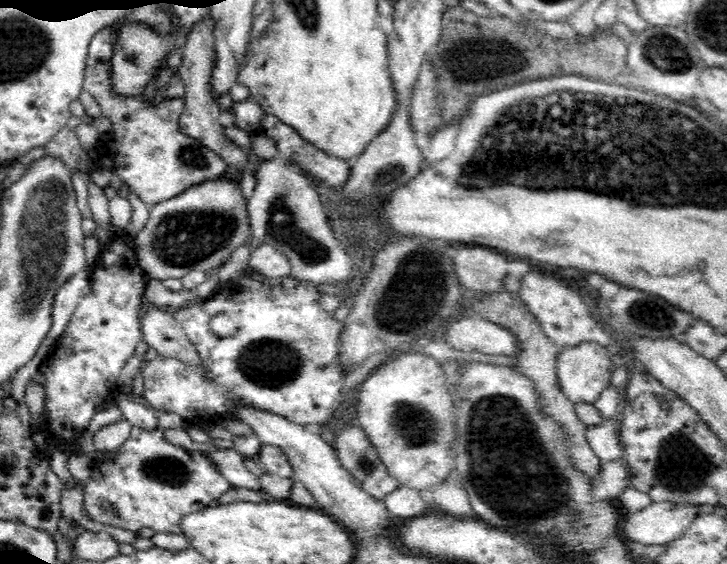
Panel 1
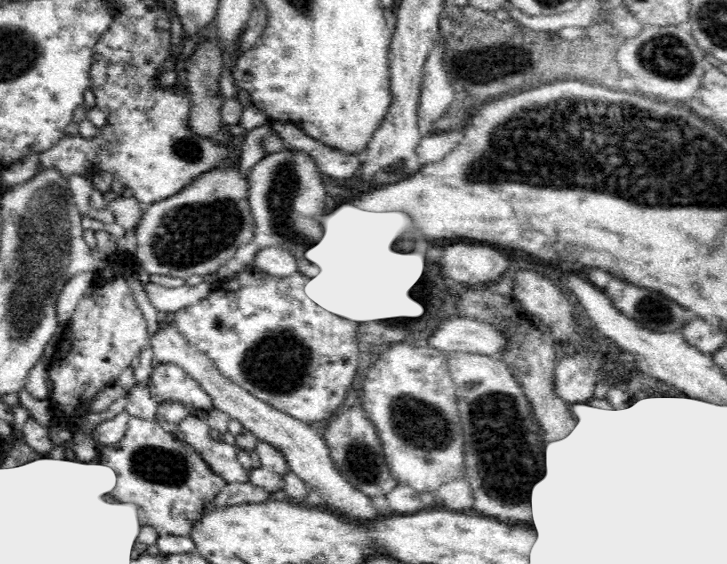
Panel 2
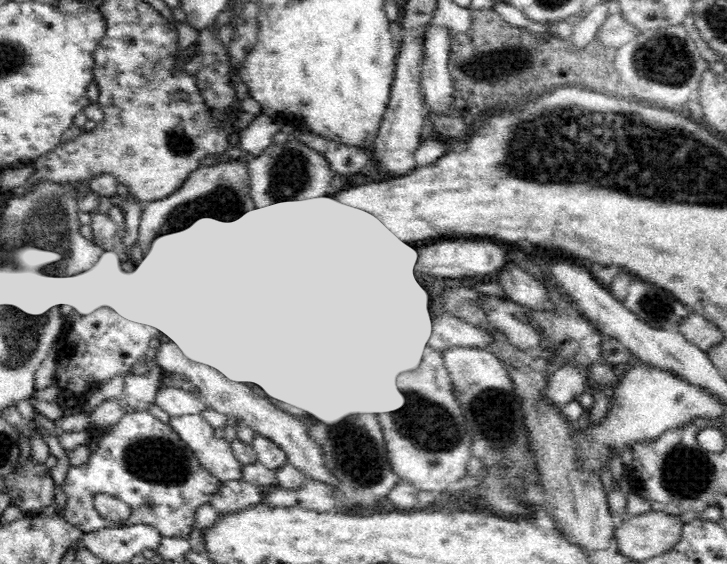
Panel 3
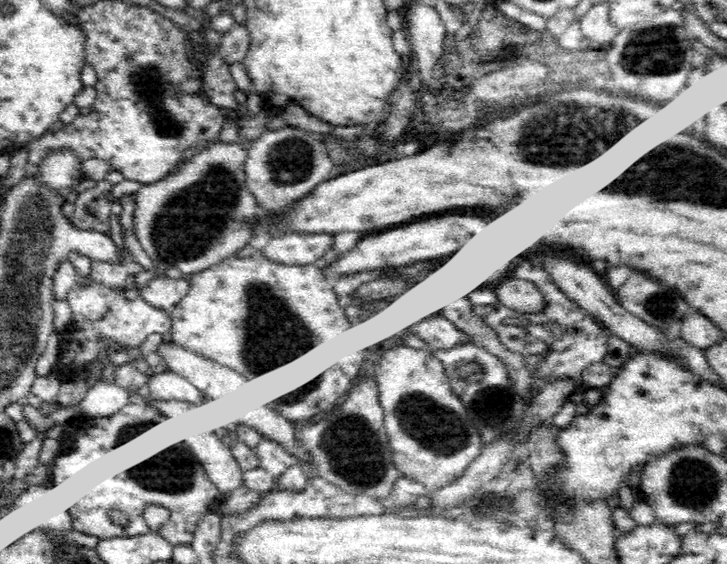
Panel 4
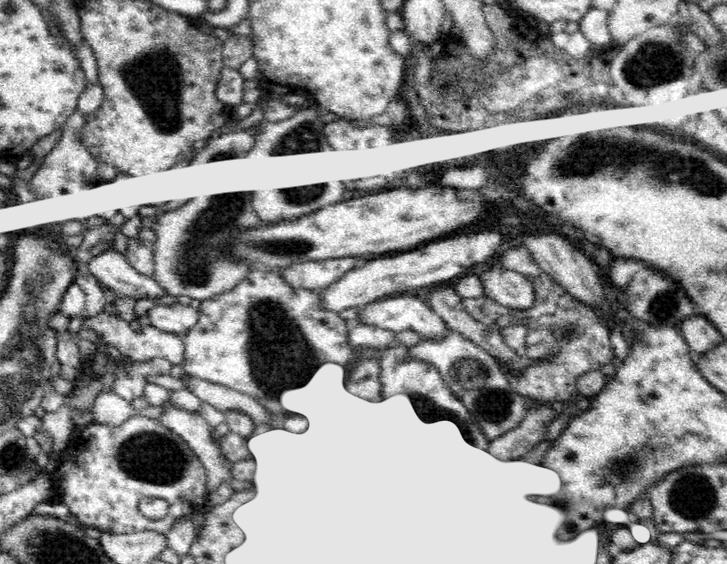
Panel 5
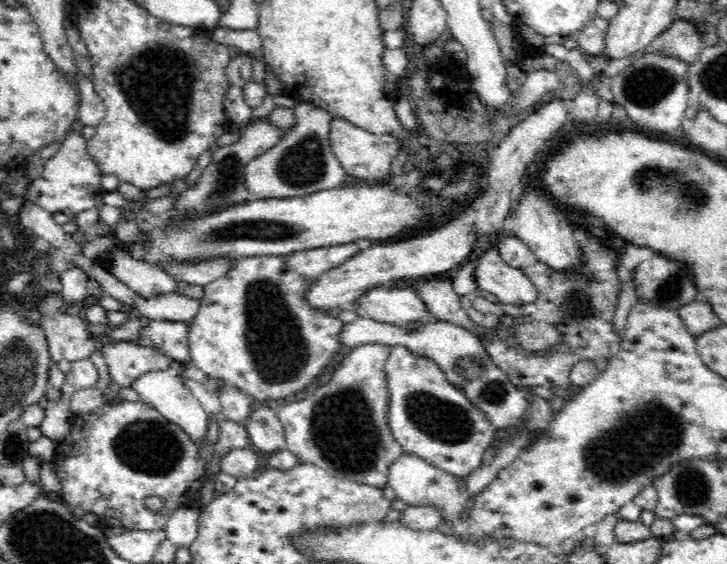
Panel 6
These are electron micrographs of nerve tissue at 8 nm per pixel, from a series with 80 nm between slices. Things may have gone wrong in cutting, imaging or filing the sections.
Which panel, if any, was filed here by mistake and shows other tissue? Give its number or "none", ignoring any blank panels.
none

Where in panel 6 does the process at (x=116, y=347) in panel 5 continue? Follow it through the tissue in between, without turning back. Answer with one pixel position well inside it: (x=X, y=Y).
(x=173, y=337)

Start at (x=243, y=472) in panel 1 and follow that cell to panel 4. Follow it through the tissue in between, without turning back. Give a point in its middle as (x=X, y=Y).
(x=219, y=463)

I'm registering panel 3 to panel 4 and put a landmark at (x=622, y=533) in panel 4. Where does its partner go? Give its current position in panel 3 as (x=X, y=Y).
(x=618, y=527)

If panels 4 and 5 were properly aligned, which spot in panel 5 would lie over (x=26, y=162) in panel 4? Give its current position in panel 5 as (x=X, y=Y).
(x=35, y=169)

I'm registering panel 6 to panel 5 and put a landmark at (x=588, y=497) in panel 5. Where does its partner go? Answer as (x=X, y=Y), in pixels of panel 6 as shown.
(x=586, y=483)

